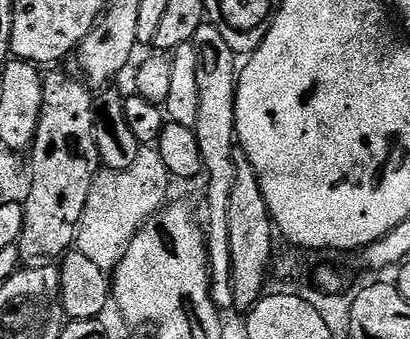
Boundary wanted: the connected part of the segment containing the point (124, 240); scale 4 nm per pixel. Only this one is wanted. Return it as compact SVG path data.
M140 149L137 160L124 170L100 169L89 188L89 200L79 221L75 246L97 264L97 268L114 271L133 236L151 215L163 209L168 201L167 189L173 185L171 173L165 168L158 149Z

